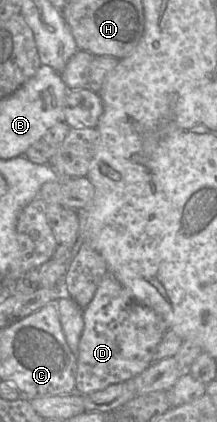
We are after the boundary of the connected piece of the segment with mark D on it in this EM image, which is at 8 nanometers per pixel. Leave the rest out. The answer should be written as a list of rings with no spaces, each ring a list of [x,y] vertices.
[[[106,272],[91,302],[83,309],[84,327],[79,340],[75,392],[87,395],[118,384],[146,370],[152,363],[167,327],[151,308],[138,302]]]

